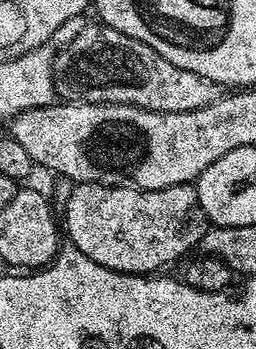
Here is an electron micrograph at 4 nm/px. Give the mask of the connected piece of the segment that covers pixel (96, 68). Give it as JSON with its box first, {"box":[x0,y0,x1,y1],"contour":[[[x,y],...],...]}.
{"box":[52,26,222,114],"contour":[[[84,26],[80,35],[55,59],[52,82],[57,95],[70,102],[109,102],[136,106],[163,114],[194,112],[222,97],[222,87],[186,68],[170,64],[142,40],[126,36],[113,26]]]}

